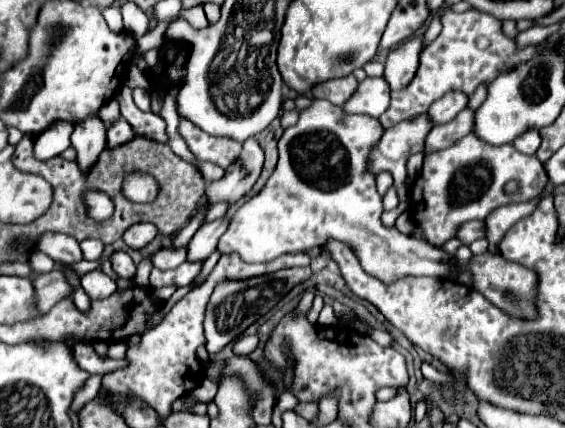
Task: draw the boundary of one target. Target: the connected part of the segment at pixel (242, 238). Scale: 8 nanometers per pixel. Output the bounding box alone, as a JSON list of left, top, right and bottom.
[220,100,452,284]

